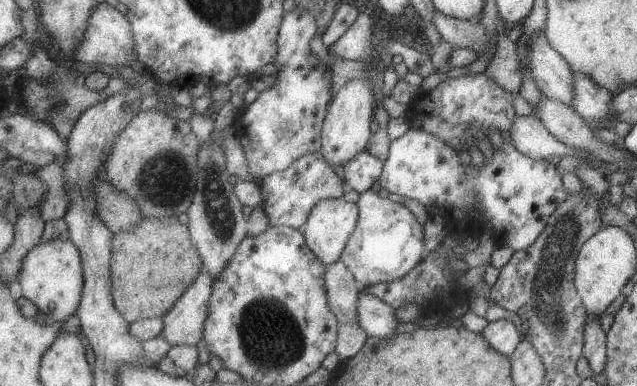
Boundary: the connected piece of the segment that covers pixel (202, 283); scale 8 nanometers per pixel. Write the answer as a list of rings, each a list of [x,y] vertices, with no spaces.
[[[207,270],[204,271],[196,280],[196,283],[190,285],[186,295],[180,299],[173,310],[164,317],[166,327],[163,333],[173,346],[189,345],[198,347],[200,341],[206,340],[207,321],[211,315],[211,301],[214,295],[214,283],[215,277]]]

